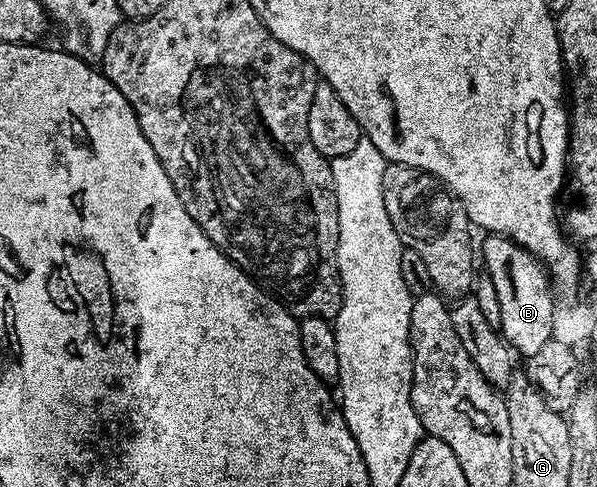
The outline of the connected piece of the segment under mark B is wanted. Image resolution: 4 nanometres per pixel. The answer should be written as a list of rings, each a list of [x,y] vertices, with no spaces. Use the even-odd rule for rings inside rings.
[[[486,233],[479,242],[479,262],[484,273],[489,274],[499,296],[501,337],[517,351],[522,359],[528,360],[547,344],[552,336],[554,294],[550,276],[542,259],[529,250],[523,249],[502,234]]]

